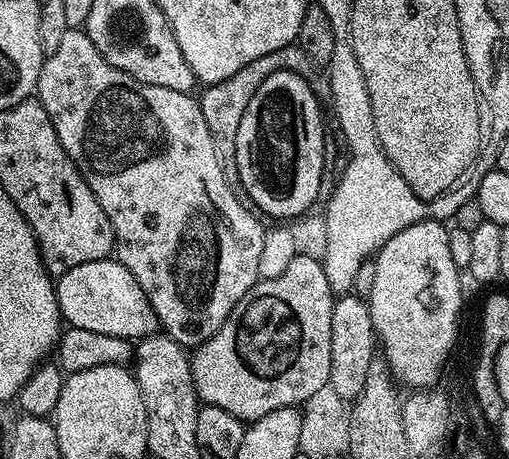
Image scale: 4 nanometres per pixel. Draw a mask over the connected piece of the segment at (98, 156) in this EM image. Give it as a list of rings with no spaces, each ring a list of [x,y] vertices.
[[[68,28],[67,33],[61,37],[57,50],[53,50],[53,54],[45,57],[39,71],[37,99],[41,106],[45,106],[45,114],[49,114],[53,122],[53,130],[57,130],[57,138],[61,146],[79,168],[80,174],[93,190],[97,202],[101,202],[113,226],[115,231],[114,259],[125,265],[137,278],[166,335],[184,346],[198,346],[206,342],[213,334],[217,334],[217,330],[229,318],[237,302],[241,302],[241,298],[245,298],[245,294],[249,294],[251,287],[258,284],[261,279],[258,267],[265,228],[259,225],[258,218],[260,217],[244,201],[238,200],[233,190],[229,190],[229,185],[225,182],[225,174],[221,174],[217,154],[213,150],[213,138],[209,138],[209,126],[205,126],[205,118],[201,118],[198,99],[186,92],[165,90],[165,86],[138,84],[132,76],[117,70],[117,66],[107,62],[97,50],[97,46],[93,46],[86,31],[77,28]]]

